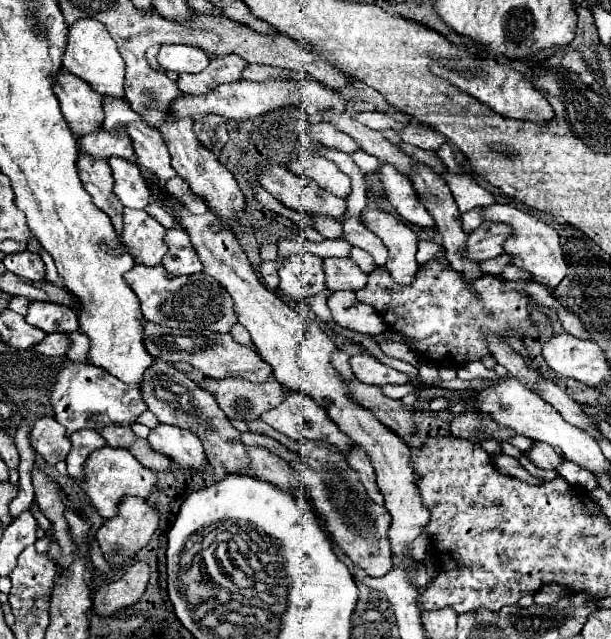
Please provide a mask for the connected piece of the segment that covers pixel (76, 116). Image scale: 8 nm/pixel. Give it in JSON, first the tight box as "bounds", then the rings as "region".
{"bounds":[53,69,101,135],"region":[[[59,69],[59,73],[55,75],[53,89],[73,135],[87,135],[101,127],[101,95],[93,91],[83,79]]]}

